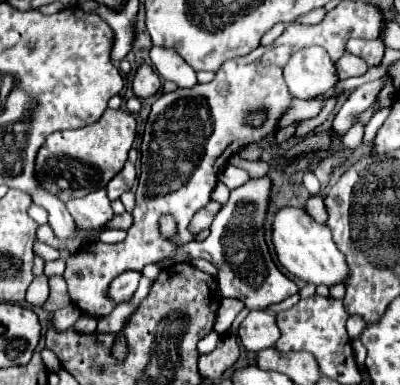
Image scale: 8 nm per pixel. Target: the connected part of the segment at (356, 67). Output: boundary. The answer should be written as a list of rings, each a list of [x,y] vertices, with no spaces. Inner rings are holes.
[[[347,52],[347,54],[341,56],[341,60],[339,60],[339,64],[335,64],[335,68],[337,68],[339,79],[344,79],[344,77],[355,77],[365,74],[369,66],[367,66],[367,62],[363,58]]]

